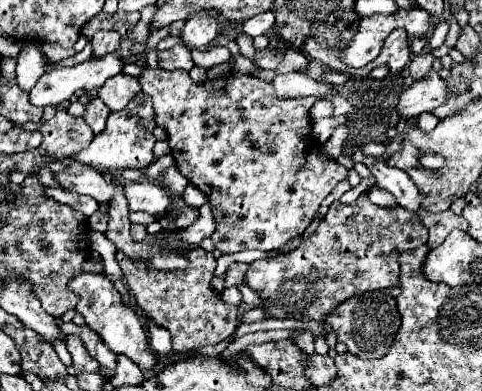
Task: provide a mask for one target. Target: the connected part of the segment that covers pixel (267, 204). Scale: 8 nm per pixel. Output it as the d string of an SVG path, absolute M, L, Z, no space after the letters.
M145 69L139 81L143 93L147 93L153 101L157 125L167 131L167 141L177 169L211 201L213 215L217 219L217 231L211 235L211 239L221 253L245 249L273 251L291 243L295 237L303 235L321 201L335 189L339 181L347 177L347 169L337 161L319 159L321 145L311 133L309 119L309 109L317 97L277 99L271 83L263 83L251 75L239 73L227 73L225 77L197 85L183 69Z

